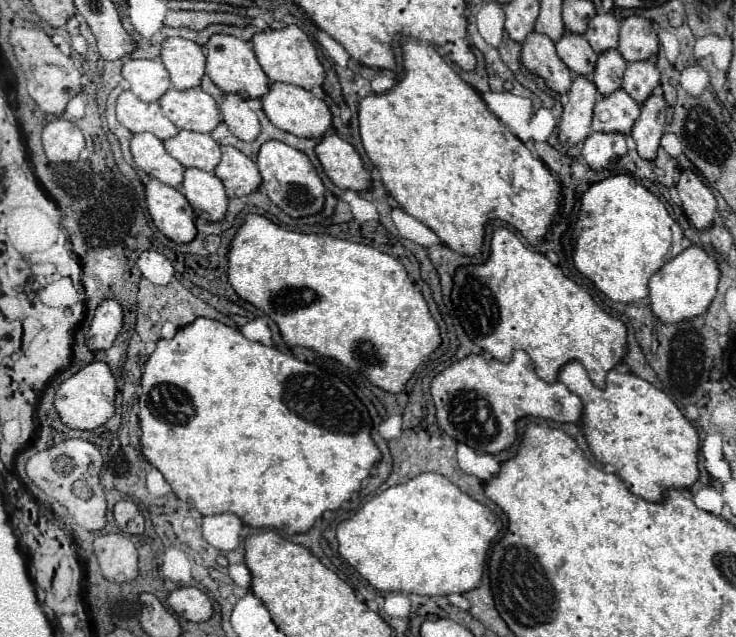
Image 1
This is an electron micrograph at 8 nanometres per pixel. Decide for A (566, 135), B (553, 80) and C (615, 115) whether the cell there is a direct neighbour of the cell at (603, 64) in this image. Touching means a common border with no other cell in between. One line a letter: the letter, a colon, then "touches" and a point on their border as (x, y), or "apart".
A: touches (595, 86)
B: apart
C: touches (612, 93)

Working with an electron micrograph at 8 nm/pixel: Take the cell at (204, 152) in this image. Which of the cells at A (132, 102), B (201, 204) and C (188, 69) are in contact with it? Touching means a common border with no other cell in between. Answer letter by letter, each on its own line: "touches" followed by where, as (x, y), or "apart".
A: touches (171, 136)
B: touches (199, 168)
C: apart

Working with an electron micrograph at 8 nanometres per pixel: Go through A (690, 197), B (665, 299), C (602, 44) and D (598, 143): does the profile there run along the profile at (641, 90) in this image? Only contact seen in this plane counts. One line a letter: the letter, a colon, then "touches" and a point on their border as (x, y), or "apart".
A: apart
B: apart
C: apart
D: apart

